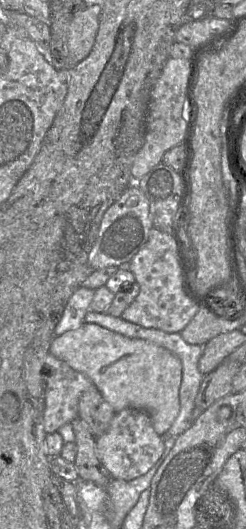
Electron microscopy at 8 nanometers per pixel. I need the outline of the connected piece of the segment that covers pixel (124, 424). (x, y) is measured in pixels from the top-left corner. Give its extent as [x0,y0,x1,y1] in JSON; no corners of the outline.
[96,408,164,481]

